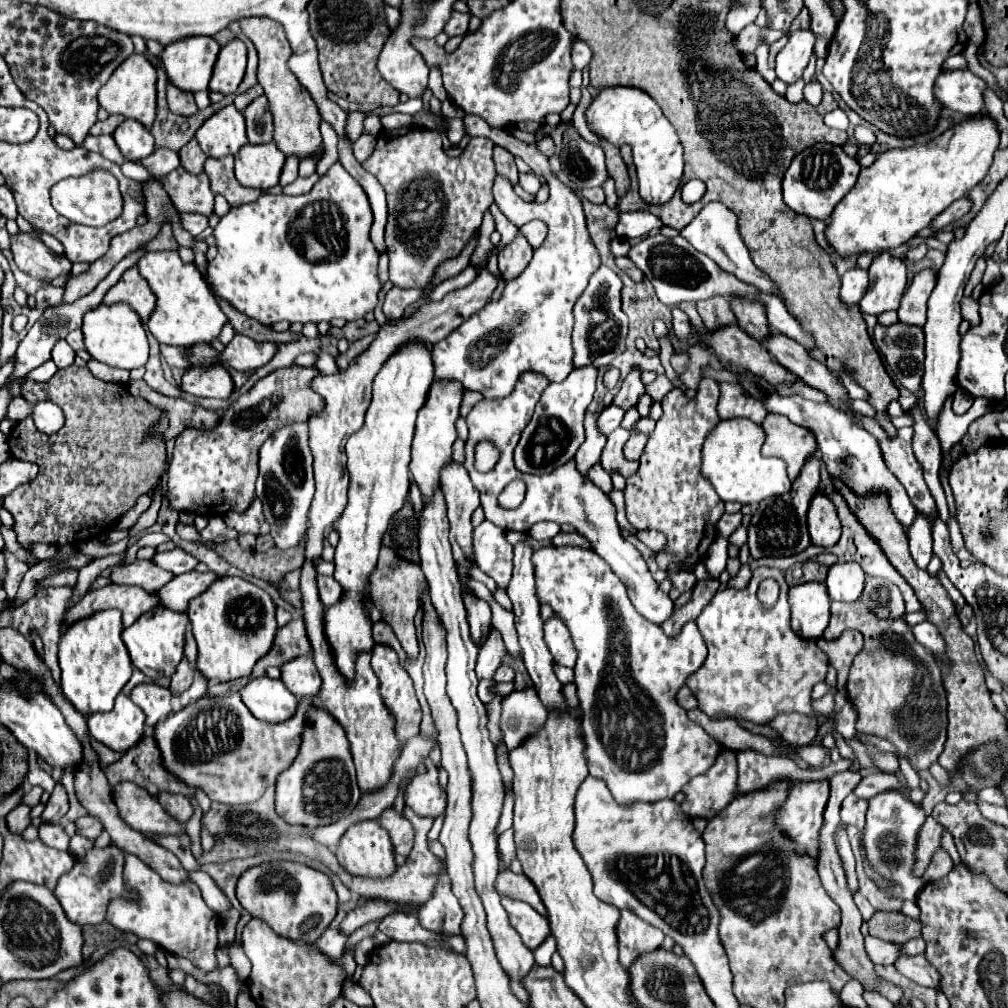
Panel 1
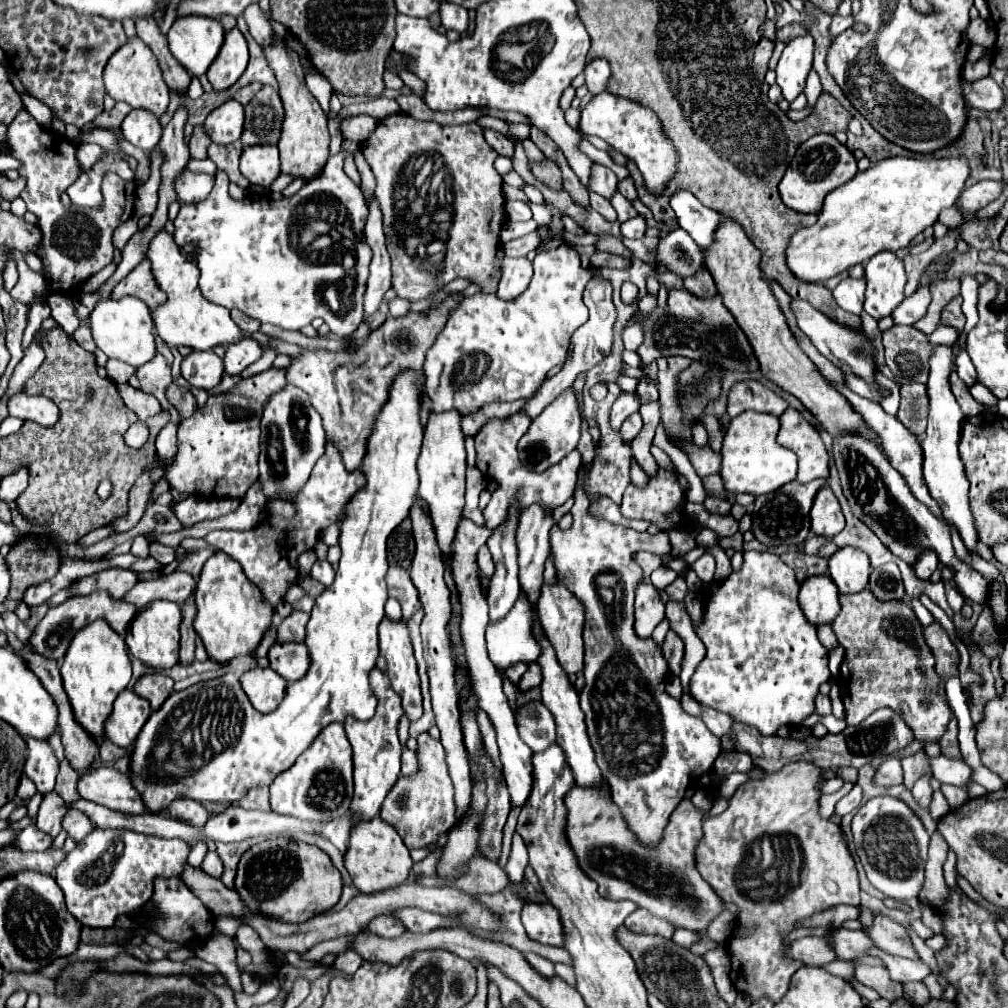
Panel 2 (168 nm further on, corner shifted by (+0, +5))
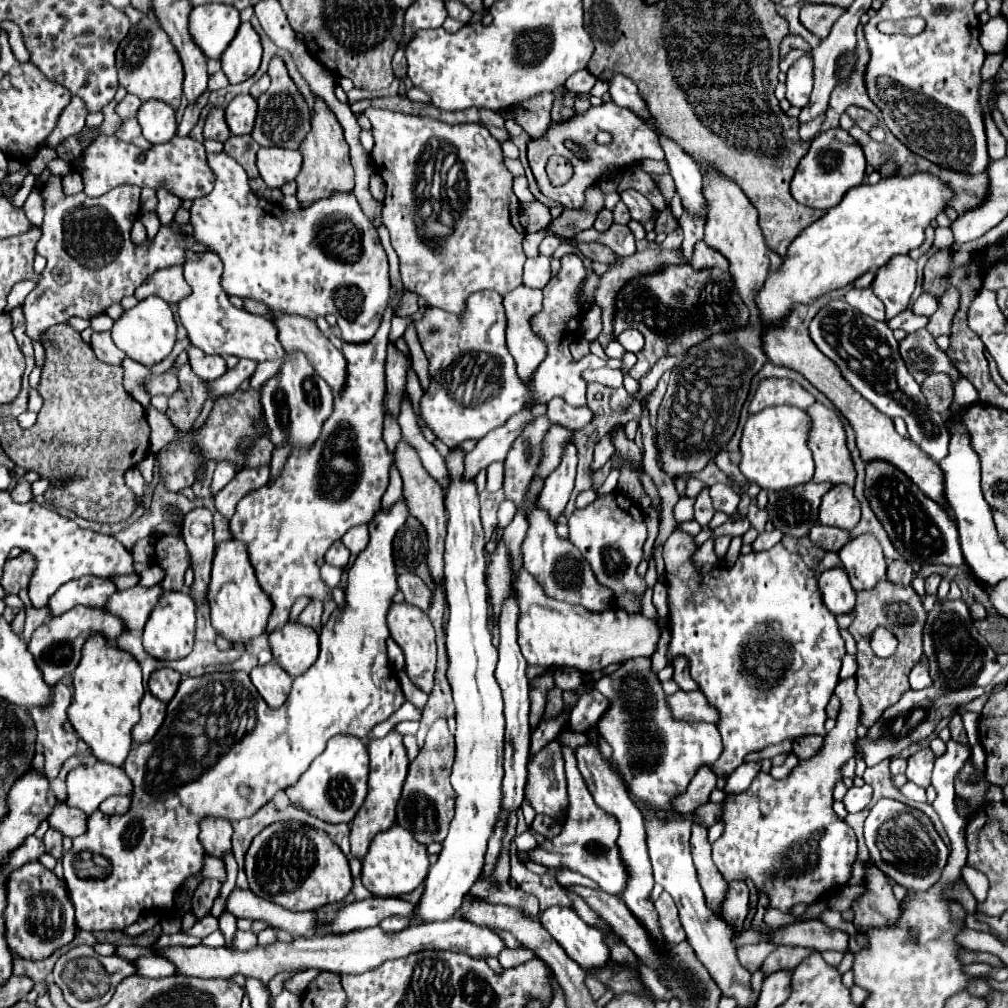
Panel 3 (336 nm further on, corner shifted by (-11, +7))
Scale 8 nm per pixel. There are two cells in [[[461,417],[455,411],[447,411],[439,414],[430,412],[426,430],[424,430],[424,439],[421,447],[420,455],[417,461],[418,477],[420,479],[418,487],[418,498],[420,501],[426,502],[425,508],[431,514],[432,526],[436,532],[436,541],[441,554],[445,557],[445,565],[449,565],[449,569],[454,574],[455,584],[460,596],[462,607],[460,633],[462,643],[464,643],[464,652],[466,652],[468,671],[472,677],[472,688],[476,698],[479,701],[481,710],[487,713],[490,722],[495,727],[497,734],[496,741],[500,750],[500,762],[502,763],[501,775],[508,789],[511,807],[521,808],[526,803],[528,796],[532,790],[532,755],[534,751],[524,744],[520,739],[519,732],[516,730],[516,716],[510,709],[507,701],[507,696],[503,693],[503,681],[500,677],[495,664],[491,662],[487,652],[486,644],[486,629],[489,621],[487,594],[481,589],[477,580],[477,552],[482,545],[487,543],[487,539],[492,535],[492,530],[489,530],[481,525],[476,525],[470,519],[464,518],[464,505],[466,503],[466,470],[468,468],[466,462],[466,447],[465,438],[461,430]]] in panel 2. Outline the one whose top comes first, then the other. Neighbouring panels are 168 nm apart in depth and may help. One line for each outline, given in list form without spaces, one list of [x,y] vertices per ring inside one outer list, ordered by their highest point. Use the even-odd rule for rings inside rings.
[[[447,411],[439,414],[430,412],[426,430],[424,430],[424,439],[421,447],[420,455],[417,461],[418,477],[420,479],[418,487],[418,498],[420,501],[426,502],[425,508],[431,514],[432,526],[436,532],[436,541],[441,554],[445,557],[445,565],[449,565],[452,570],[453,560],[453,541],[457,534],[457,529],[461,519],[464,519],[464,505],[466,503],[466,470],[468,468],[466,462],[465,438],[461,430],[461,417],[455,411]]]
[[[461,519],[452,545],[454,564],[452,564],[451,571],[454,574],[462,607],[460,637],[462,637],[462,643],[464,643],[468,671],[470,671],[472,677],[472,688],[476,698],[478,698],[479,707],[487,713],[490,722],[495,727],[496,741],[500,750],[500,762],[503,766],[501,775],[508,789],[511,807],[521,808],[526,803],[528,796],[531,795],[533,780],[532,755],[534,751],[520,739],[519,732],[516,730],[516,716],[513,716],[507,696],[503,693],[502,678],[487,652],[486,629],[490,621],[487,594],[481,589],[481,585],[477,580],[477,552],[482,545],[487,543],[487,539],[491,535],[492,530],[476,525],[470,519]]]

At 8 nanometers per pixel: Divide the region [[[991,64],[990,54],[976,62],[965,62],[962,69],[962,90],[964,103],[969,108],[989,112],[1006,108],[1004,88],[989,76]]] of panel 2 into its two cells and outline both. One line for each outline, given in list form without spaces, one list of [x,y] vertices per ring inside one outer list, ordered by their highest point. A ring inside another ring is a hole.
[[[990,54],[976,60],[976,62],[966,61],[962,69],[962,80],[967,83],[973,83],[975,80],[988,77],[991,64],[992,56]]]
[[[991,76],[973,83],[962,80],[963,100],[969,108],[983,111],[1001,111],[1006,108],[1006,94],[1004,88],[997,85]]]

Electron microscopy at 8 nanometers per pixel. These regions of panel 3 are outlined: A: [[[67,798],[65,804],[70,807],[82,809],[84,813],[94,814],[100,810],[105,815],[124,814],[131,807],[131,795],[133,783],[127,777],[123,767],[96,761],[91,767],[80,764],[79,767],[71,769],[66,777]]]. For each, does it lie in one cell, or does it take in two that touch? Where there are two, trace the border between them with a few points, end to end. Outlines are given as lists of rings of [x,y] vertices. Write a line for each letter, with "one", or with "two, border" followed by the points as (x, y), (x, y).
A: two, border (130, 796), (109, 796), (98, 806), (99, 809)

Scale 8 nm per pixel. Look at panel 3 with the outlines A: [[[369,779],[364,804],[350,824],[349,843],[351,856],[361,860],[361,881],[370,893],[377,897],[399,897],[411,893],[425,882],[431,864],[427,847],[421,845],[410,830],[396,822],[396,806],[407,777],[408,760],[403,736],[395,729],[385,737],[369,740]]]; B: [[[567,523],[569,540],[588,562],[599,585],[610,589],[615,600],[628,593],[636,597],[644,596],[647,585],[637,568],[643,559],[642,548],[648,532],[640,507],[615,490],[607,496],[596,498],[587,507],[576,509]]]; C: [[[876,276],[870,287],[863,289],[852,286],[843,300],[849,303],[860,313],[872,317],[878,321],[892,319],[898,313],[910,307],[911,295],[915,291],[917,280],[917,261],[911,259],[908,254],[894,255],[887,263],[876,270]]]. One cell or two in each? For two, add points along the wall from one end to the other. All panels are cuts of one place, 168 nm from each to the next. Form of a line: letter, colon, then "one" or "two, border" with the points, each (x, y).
A: two, border (394, 824), (381, 830), (369, 842), (365, 855), (360, 859)
B: one
C: two, border (871, 286), (870, 288), (873, 293), (884, 307), (885, 319)

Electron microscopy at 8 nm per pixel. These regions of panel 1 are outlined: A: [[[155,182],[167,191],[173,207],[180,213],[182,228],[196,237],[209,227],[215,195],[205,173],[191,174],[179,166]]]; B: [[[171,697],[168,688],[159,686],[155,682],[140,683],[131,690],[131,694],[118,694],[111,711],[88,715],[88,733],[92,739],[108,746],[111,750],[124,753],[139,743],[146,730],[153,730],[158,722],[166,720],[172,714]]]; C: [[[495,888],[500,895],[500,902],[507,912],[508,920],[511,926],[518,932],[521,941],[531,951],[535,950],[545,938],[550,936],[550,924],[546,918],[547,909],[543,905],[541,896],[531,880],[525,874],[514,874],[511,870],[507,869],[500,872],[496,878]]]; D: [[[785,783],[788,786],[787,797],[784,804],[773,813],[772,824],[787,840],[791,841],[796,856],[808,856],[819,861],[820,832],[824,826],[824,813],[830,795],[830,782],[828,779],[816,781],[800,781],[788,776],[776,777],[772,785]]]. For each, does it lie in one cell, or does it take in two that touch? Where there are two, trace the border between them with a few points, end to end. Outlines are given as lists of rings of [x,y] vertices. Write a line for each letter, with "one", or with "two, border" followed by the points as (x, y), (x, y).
A: two, border (180, 213), (200, 213), (208, 216)
B: two, border (128, 694), (128, 697), (144, 714), (144, 725), (147, 729)
C: two, border (500, 895), (505, 894), (510, 898), (520, 899), (545, 917)
D: one

